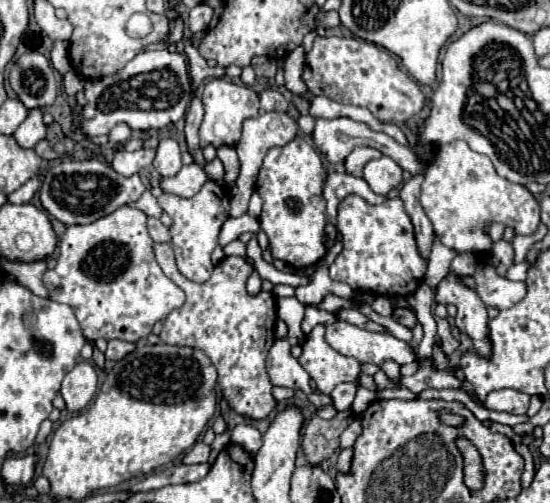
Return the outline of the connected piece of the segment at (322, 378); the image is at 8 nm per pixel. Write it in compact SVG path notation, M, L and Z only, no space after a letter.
M315 325L313 331L303 341L303 353L299 357L303 369L313 377L321 393L331 393L339 383L357 381L359 361L355 357L345 357L337 353L325 341L325 327Z

